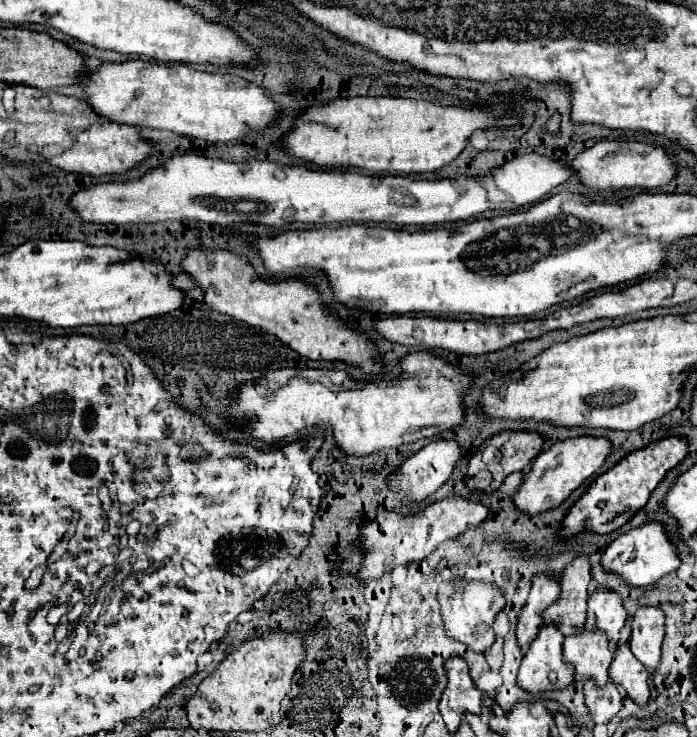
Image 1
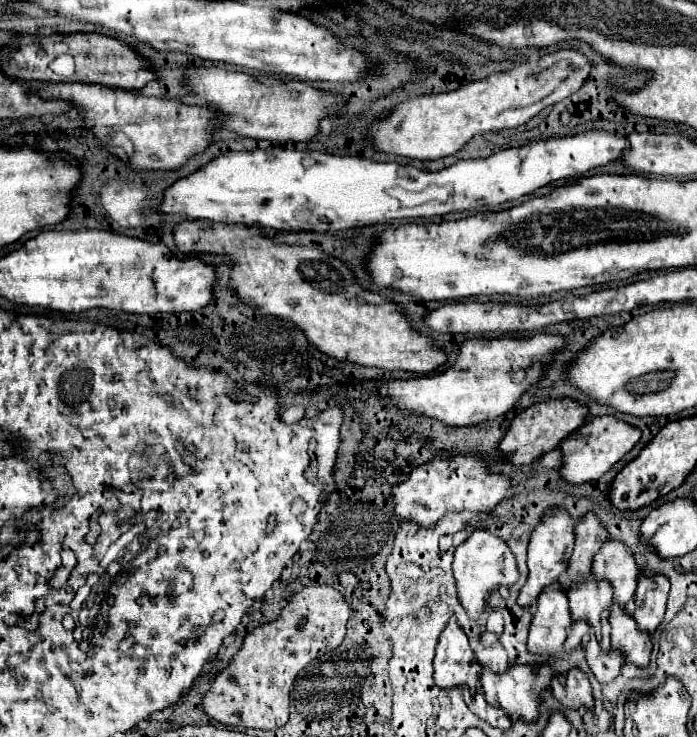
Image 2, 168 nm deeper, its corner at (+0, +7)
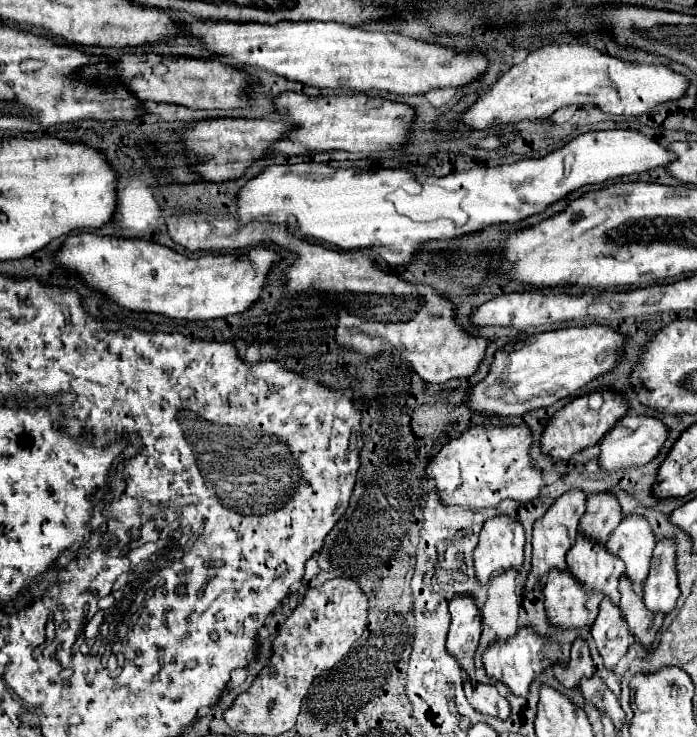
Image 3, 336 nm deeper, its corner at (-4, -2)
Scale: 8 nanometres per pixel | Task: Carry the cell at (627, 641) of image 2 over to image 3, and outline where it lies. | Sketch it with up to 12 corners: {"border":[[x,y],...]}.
{"border":[[621,578],[621,610],[631,634],[649,646],[659,618],[643,606],[639,588]]}

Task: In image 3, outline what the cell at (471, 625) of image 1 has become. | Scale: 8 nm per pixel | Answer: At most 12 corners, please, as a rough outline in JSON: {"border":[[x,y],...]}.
{"border":[[489,518],[475,548],[479,582],[523,564],[517,518]]}

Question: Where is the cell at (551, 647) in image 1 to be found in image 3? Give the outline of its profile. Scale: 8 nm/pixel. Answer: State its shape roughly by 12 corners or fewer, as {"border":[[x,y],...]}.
{"border":[[551,570],[543,594],[561,628],[593,626],[603,598],[567,570]]}

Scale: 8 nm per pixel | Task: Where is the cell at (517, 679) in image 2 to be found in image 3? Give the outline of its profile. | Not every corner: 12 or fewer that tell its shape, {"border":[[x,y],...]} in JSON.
{"border":[[519,628],[491,642],[483,666],[517,696],[549,666],[559,642]]}

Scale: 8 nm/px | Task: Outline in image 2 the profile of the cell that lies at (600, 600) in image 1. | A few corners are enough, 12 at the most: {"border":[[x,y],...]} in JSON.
{"border":[[605,541],[591,573],[607,579],[613,601],[627,605],[639,569],[619,541]]}

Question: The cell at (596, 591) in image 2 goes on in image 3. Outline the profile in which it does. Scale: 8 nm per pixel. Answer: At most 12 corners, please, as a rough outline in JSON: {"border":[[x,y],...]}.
{"border":[[579,534],[569,572],[585,590],[619,604],[623,562],[605,544]]}

